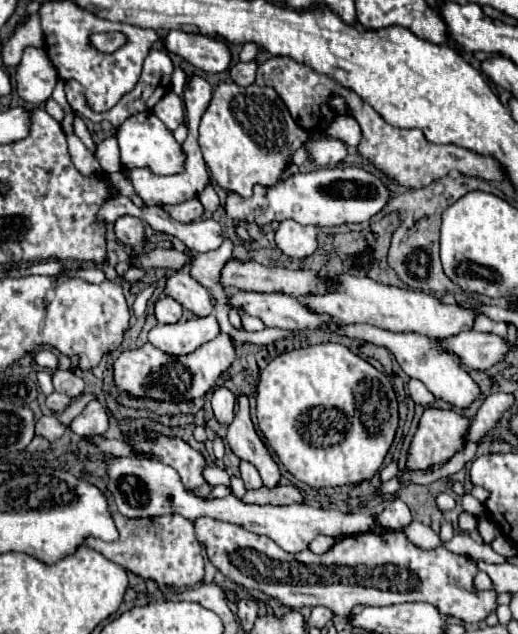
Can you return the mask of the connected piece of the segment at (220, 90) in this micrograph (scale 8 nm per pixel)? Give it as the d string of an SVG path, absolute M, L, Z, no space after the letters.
M220 83L214 89L198 127L198 143L212 179L224 191L234 189L234 193L240 193L242 197L250 195L254 183L274 185L274 181L280 181L292 155L290 139L308 137L308 133L298 129L292 121L290 113L286 113L286 105L282 105L282 99L272 87Z

